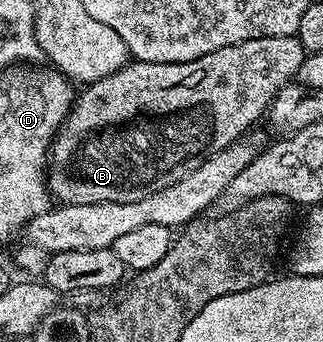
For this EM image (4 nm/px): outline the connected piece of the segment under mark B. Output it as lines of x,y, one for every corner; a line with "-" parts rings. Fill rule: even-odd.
261,36
257,40
245,40
241,44
233,44
225,48
217,48
217,52
209,52
209,56
201,56
197,60
188,62
141,62
128,61
117,72
105,76
101,80
90,83
87,90
78,95
75,105
72,106
62,126
51,139
51,152
47,155
45,173
47,188
51,191
52,199
56,203
68,206
69,204
89,204
90,202
132,202
145,200
145,196
153,196
153,192
161,192
161,188
169,188
177,184
177,180
185,180
189,172
201,168
205,160
209,160
217,152
221,152
234,142
240,141
243,134
259,117
268,113
271,102
287,85
294,83
299,76
299,69
305,60
307,51
304,50
298,37
289,36

